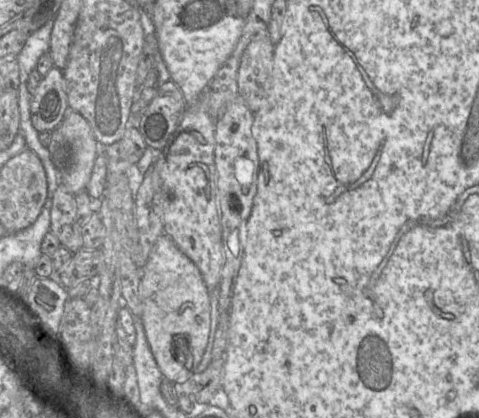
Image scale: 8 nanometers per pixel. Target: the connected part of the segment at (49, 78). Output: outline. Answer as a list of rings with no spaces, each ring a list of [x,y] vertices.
[[[53,66],[46,75],[42,77],[35,94],[31,96],[32,123],[38,132],[46,130],[52,131],[59,126],[67,109],[68,98],[63,71],[60,68]]]

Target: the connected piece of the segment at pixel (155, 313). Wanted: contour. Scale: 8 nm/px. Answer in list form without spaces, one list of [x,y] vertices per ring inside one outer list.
[[[165,233],[157,239],[141,270],[139,297],[145,335],[162,375],[172,383],[184,382],[196,373],[208,342],[209,289],[197,266]]]

